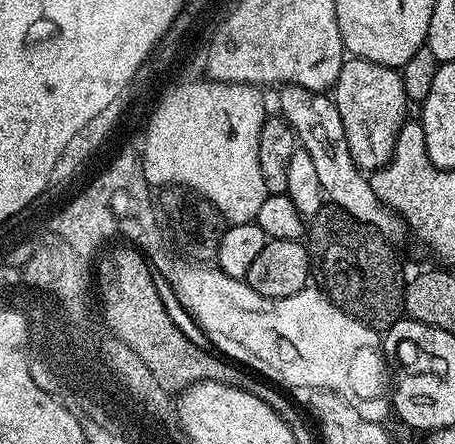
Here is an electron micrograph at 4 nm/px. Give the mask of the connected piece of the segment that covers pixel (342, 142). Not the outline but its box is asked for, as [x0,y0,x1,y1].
[278,85,409,247]

